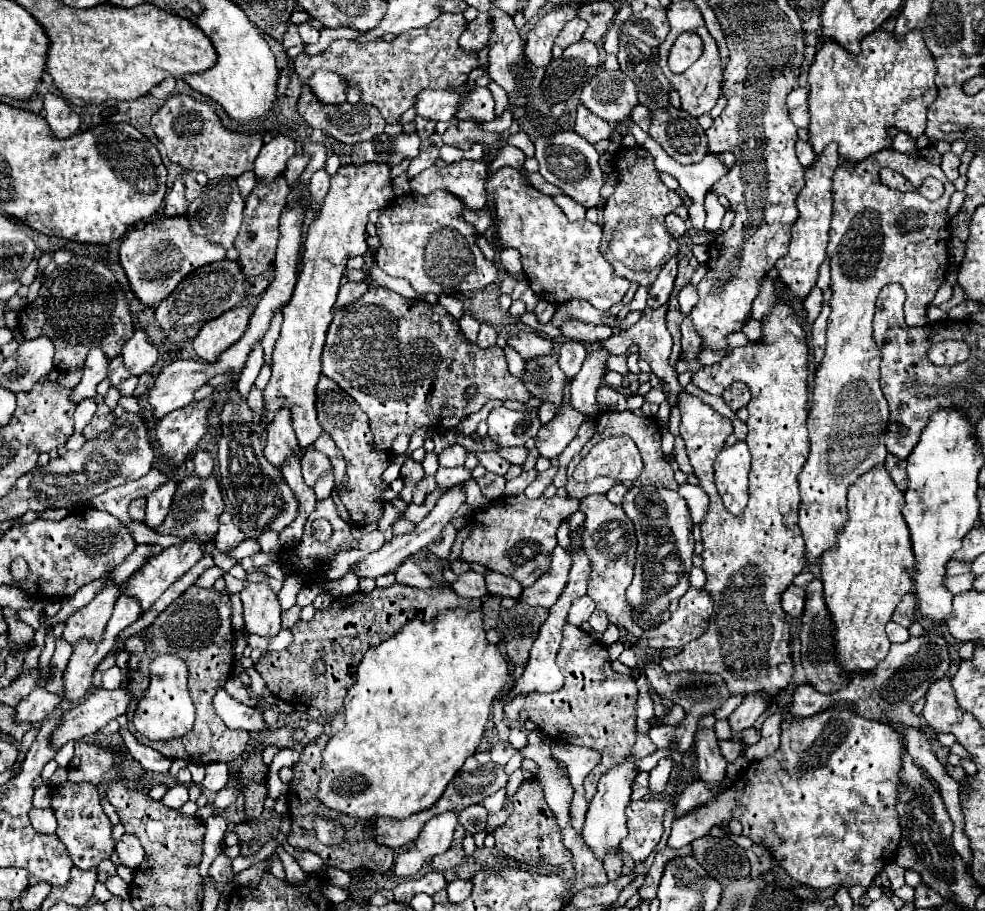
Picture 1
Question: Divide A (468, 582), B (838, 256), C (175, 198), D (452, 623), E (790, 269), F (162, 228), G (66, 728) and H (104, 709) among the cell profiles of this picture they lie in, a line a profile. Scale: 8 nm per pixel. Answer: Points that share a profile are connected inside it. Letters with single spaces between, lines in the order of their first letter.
A
B
C
D
E
F
G H

